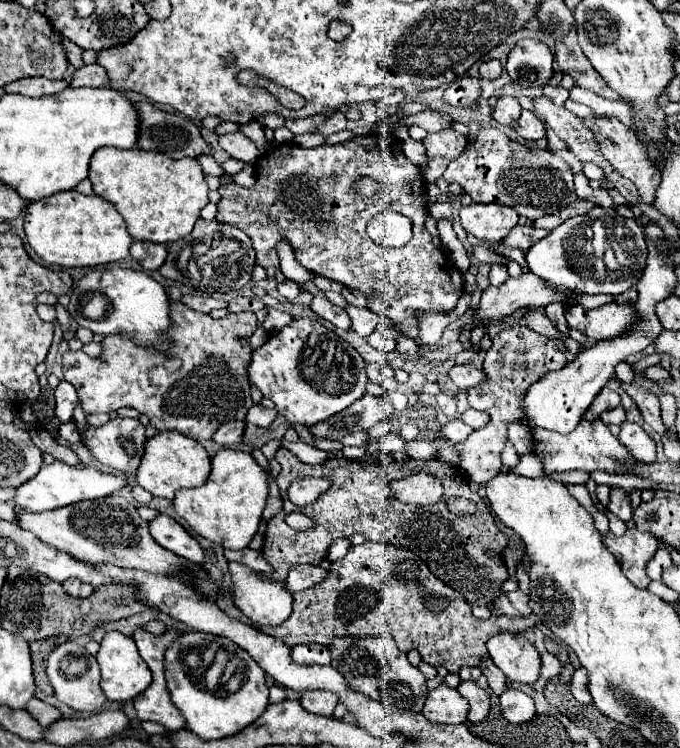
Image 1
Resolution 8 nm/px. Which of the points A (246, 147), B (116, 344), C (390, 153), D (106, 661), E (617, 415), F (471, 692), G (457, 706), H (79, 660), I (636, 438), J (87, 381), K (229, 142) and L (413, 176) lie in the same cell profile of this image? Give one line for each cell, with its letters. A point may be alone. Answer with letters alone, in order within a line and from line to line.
A K
B J
C L
D
E
F
G
H
I

